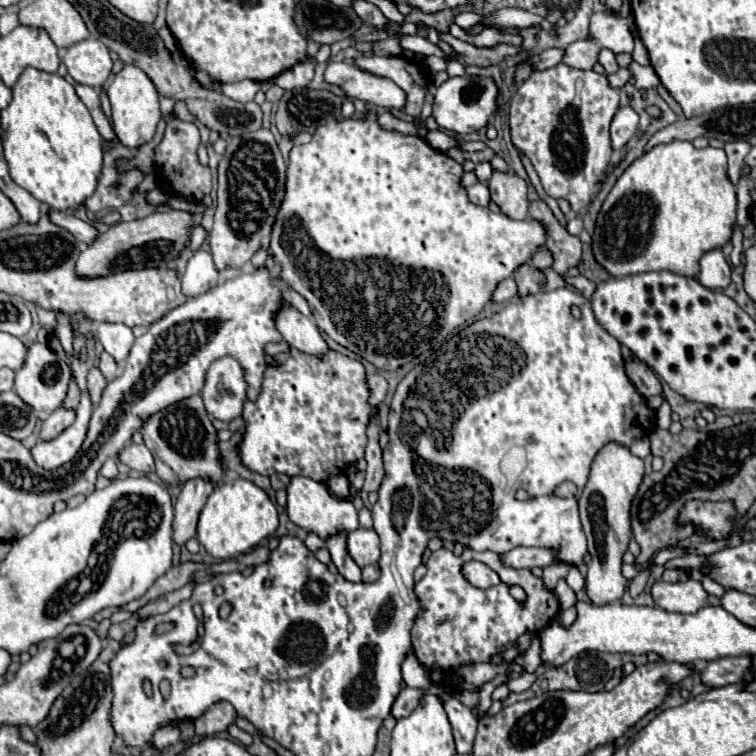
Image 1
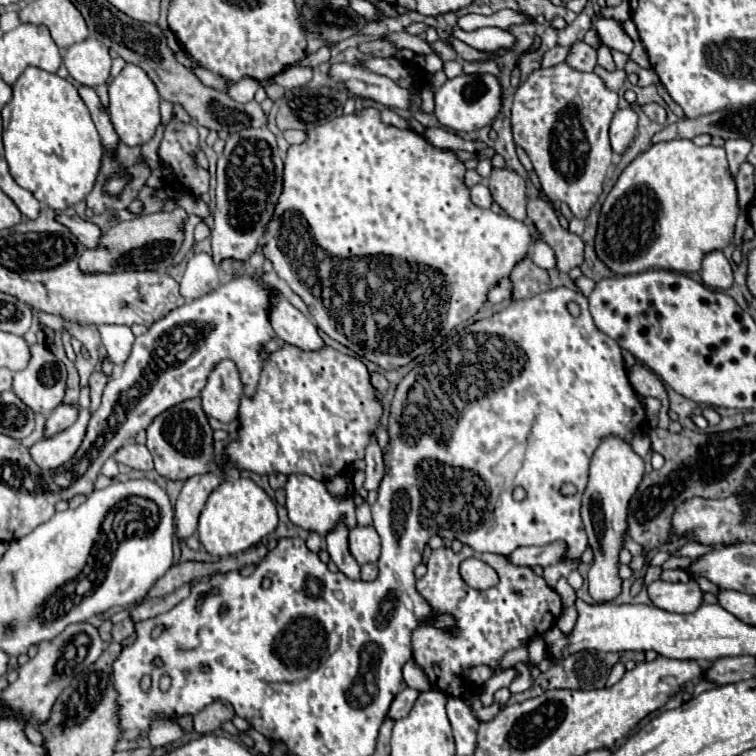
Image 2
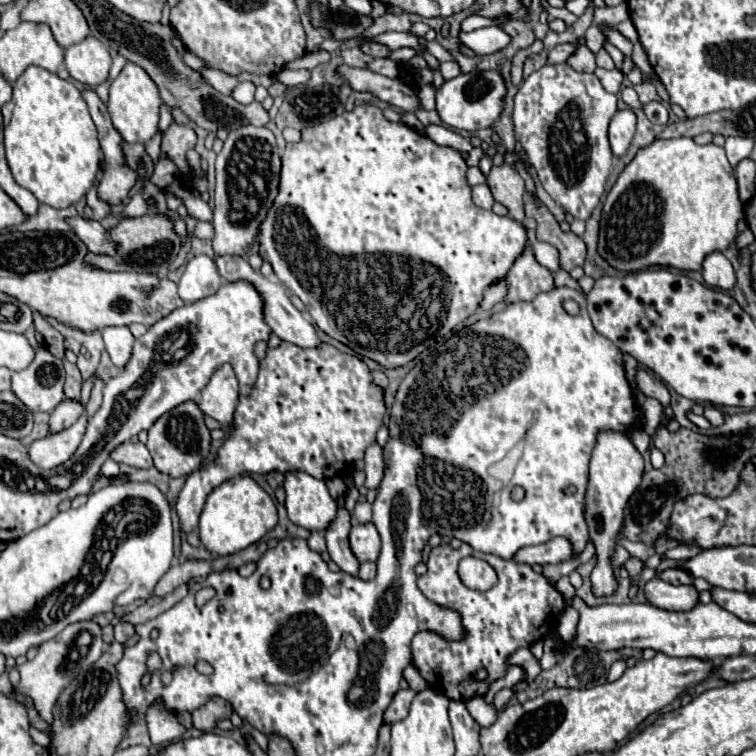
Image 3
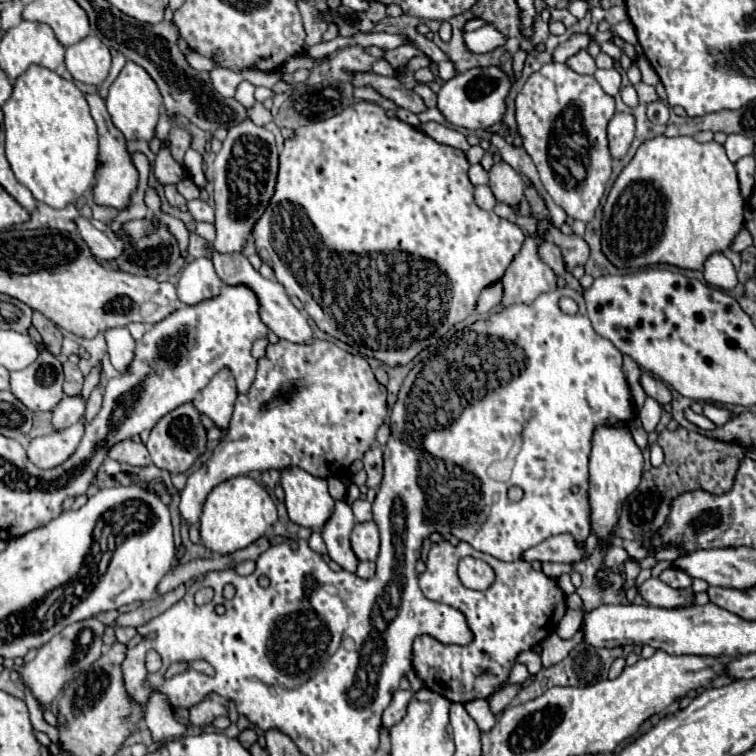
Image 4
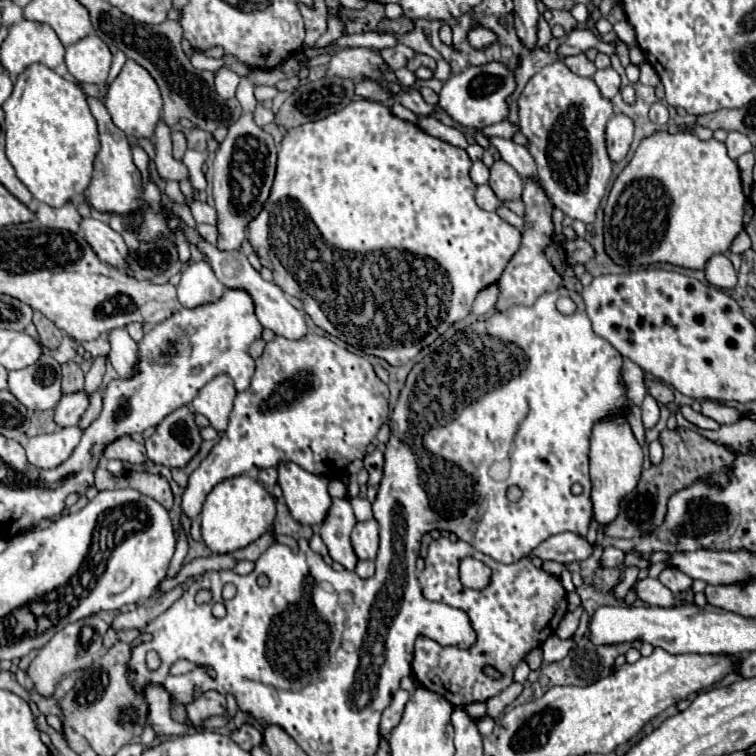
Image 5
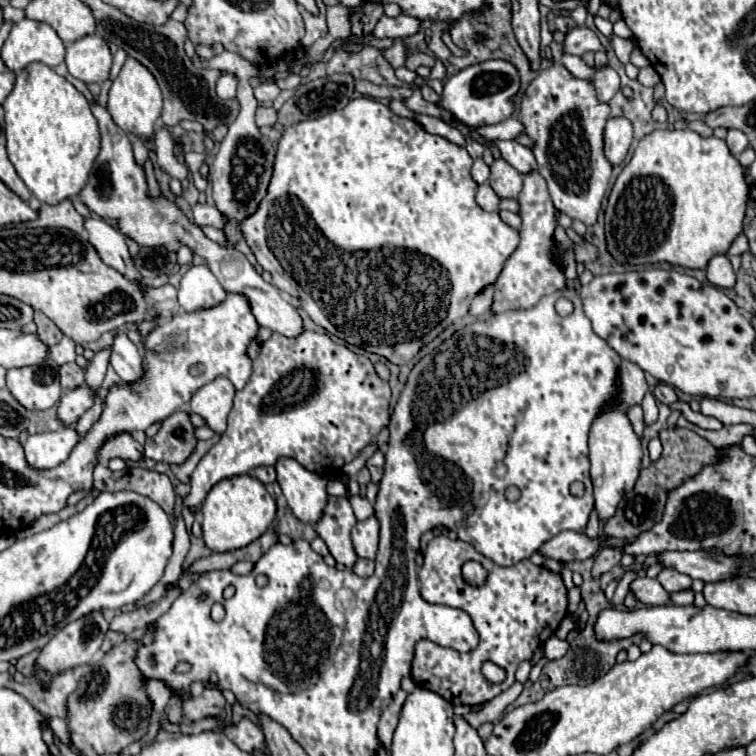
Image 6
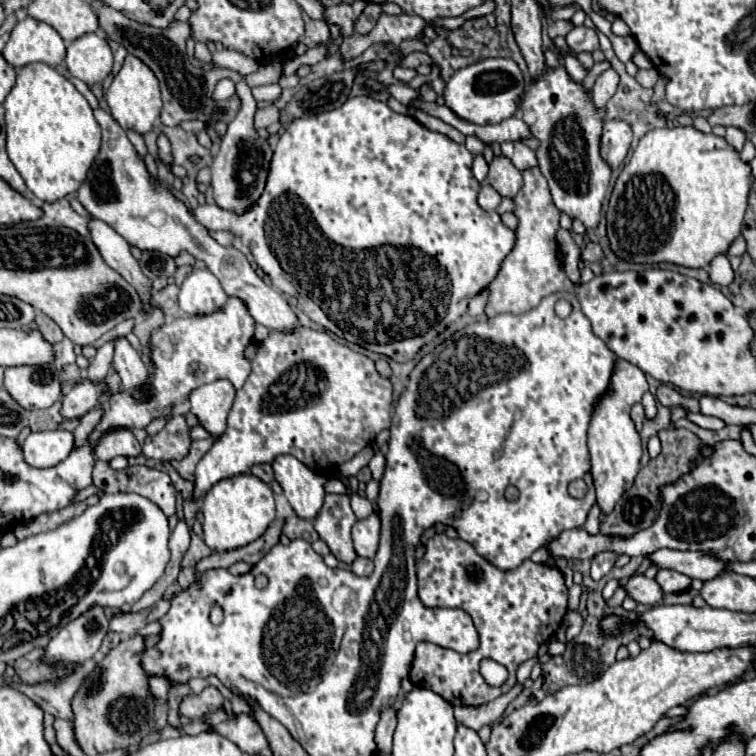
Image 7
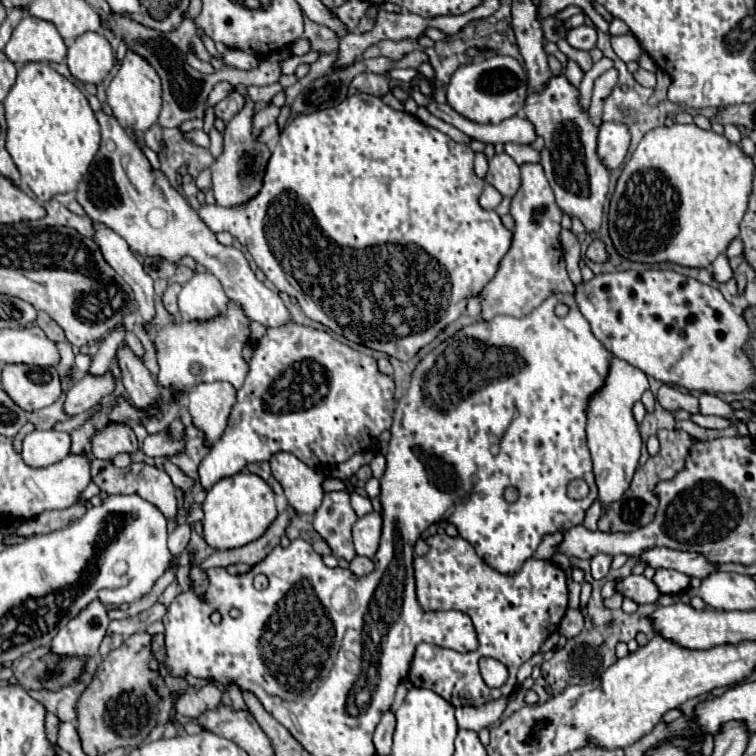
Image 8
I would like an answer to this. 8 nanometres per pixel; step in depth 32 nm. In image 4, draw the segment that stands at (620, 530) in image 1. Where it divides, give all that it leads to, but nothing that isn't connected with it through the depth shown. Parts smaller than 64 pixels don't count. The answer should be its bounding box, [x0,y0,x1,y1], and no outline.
[590,426,642,538]

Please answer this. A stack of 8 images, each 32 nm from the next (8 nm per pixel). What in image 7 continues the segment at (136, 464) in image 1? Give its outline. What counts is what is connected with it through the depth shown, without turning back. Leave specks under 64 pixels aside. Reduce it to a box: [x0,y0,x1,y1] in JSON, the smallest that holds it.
[94,428,142,462]

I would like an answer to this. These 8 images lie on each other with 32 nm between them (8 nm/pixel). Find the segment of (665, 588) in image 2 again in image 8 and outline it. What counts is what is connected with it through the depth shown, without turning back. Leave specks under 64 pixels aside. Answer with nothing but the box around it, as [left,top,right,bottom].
[614,576,660,604]

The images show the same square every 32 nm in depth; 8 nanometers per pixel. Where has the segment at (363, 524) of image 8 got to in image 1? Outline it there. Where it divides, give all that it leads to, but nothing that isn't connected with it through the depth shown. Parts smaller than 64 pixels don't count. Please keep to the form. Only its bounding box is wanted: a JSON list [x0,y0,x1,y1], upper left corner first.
[348,528,380,568]

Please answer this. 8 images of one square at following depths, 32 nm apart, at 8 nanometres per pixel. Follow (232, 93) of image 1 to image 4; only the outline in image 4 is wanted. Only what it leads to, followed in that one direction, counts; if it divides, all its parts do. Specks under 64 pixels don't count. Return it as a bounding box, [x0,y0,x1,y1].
[234,80,256,108]

